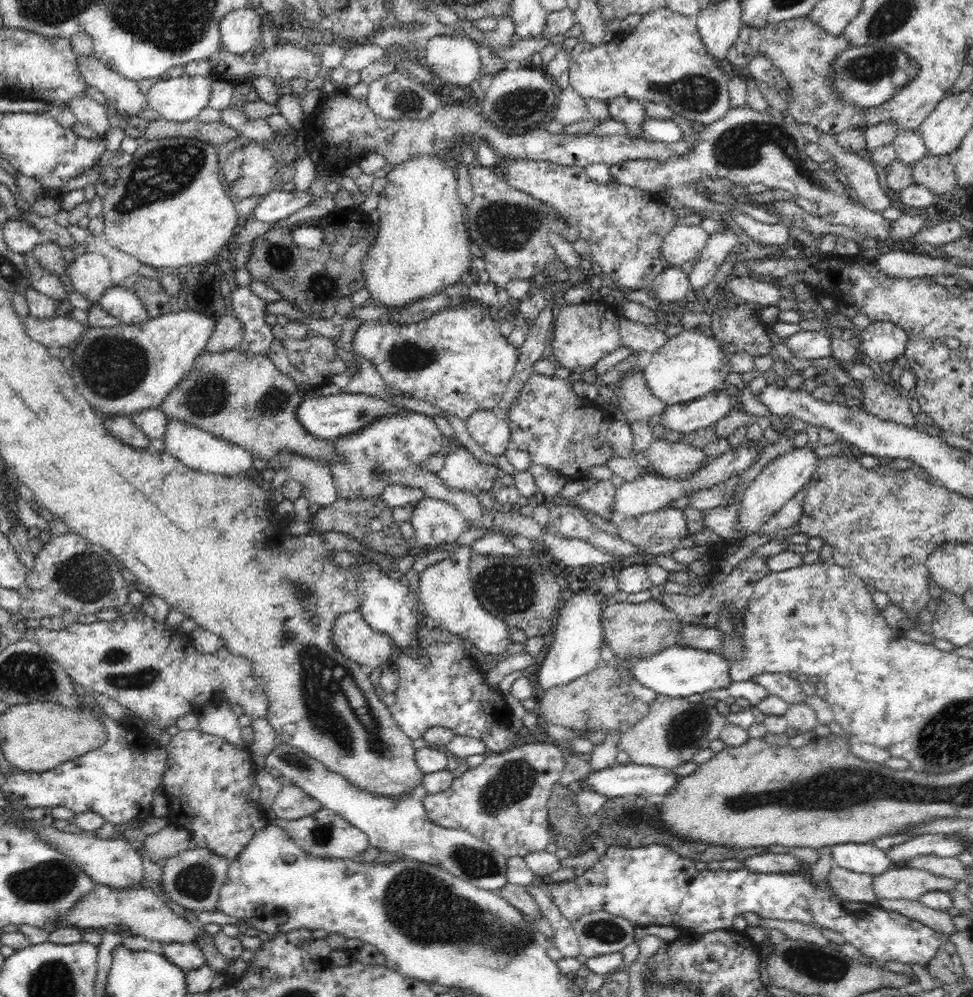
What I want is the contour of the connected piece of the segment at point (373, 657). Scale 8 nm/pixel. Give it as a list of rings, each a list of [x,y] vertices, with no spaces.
[[[358,611],[340,614],[336,618],[331,641],[338,653],[366,670],[389,665],[393,643],[387,635],[366,625]]]

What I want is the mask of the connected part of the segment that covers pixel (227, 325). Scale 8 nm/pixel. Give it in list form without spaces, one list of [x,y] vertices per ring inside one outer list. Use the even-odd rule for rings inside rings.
[[[229,311],[216,320],[214,332],[207,340],[203,352],[232,350],[239,345],[243,335],[243,324]]]

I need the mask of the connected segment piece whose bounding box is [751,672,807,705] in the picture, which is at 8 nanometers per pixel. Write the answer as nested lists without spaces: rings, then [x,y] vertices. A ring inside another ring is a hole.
[[[762,672],[760,676],[752,676],[751,681],[757,682],[762,688],[765,688],[770,695],[780,697],[789,705],[804,703],[807,697],[806,693],[802,691],[801,683],[798,679],[789,678],[788,675]]]

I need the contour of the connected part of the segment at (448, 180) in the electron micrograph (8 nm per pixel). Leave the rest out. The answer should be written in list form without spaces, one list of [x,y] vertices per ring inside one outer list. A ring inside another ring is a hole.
[[[432,155],[429,156],[418,156],[416,158],[410,158],[402,164],[397,164],[393,167],[389,167],[384,171],[386,179],[388,179],[388,186],[384,188],[384,191],[379,195],[379,203],[377,209],[379,212],[379,230],[375,238],[375,242],[371,245],[370,251],[366,256],[364,263],[362,264],[362,275],[364,275],[364,286],[367,287],[368,292],[370,292],[372,299],[378,301],[380,305],[386,307],[403,307],[404,305],[413,303],[420,297],[433,297],[437,294],[438,290],[444,286],[452,286],[452,284],[459,283],[459,280],[464,276],[464,274],[474,271],[472,266],[472,252],[469,249],[471,244],[471,239],[467,230],[467,225],[465,224],[466,217],[466,207],[460,201],[457,190],[459,188],[457,184],[457,172],[448,164],[446,158],[440,158],[440,156]]]

